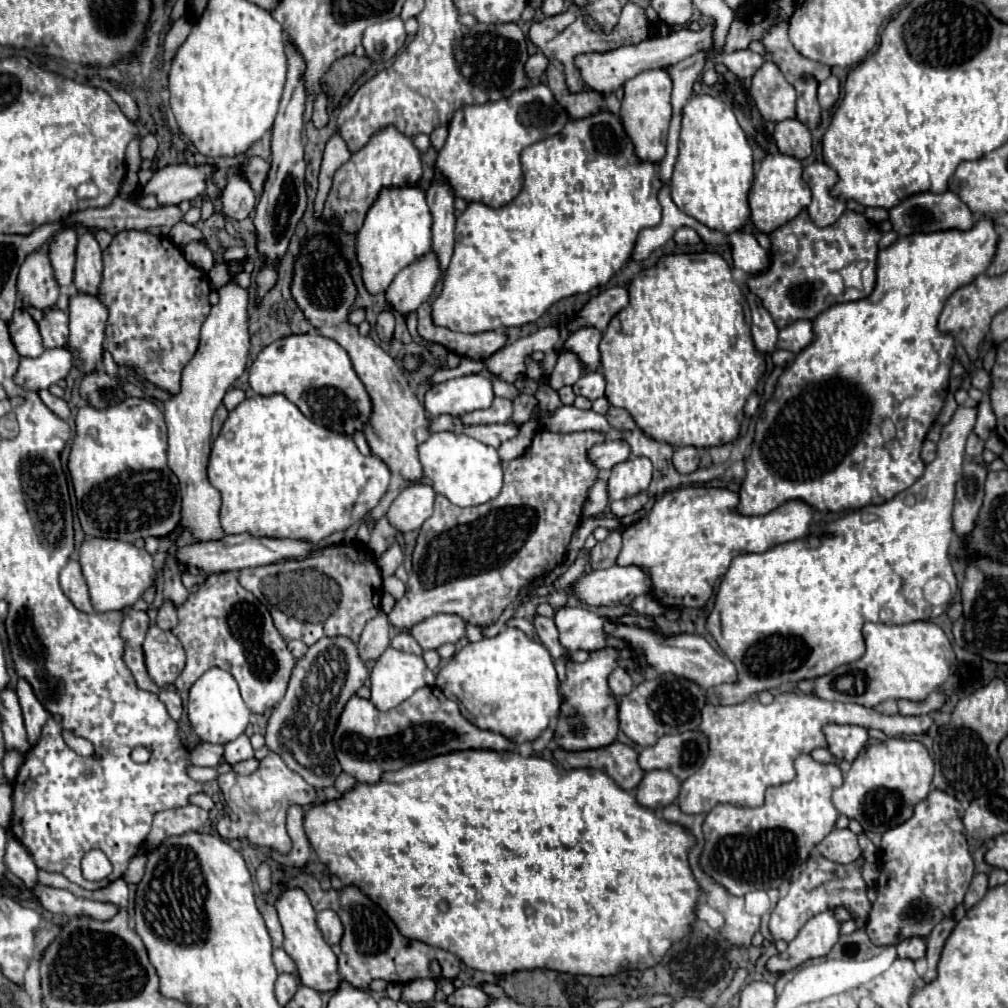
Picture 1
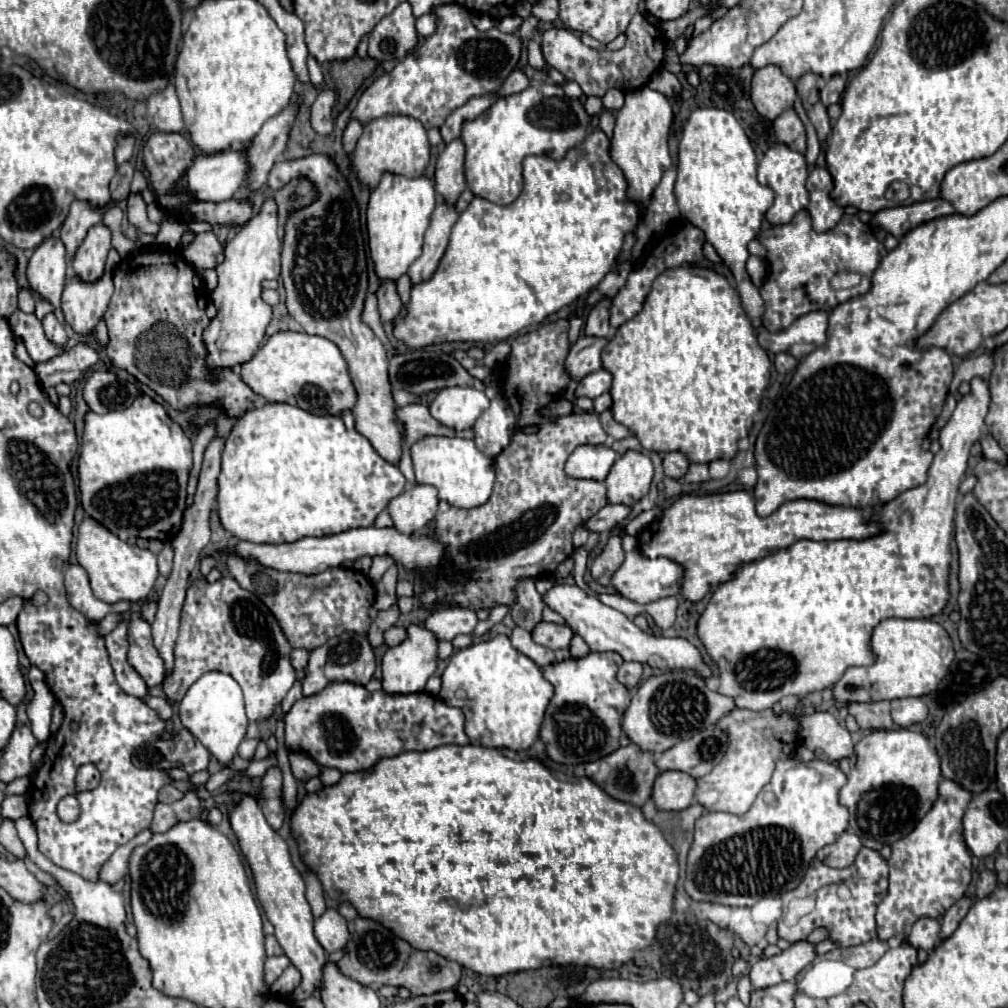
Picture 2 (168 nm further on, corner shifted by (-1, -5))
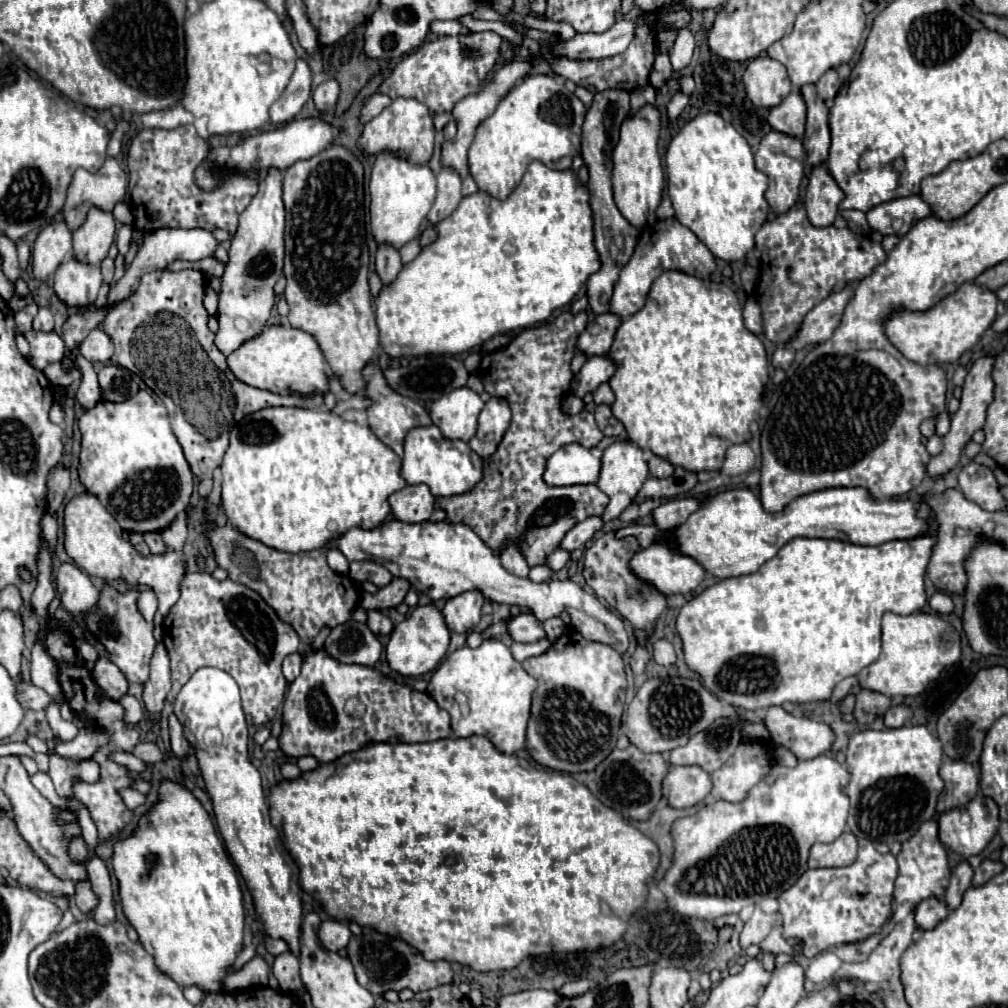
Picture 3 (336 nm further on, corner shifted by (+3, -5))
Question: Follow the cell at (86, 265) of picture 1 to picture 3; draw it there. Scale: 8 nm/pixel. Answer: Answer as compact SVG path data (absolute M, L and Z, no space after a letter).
M96 207L88 211L86 223L72 233L72 249L74 259L88 265L100 265L100 261L108 255L110 245L114 243L114 217L112 213L104 213Z

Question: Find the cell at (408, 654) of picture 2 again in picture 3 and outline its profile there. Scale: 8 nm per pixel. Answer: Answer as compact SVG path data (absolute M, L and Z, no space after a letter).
M434 605L416 607L408 619L398 623L386 645L386 661L392 671L404 677L418 677L432 671L444 657L450 643L450 631L442 619L442 613Z

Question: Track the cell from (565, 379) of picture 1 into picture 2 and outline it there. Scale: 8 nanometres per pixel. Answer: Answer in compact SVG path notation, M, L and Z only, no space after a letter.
M580 335L578 341L572 345L568 359L566 359L566 371L570 373L572 379L580 381L588 373L594 373L602 367L600 353L606 347L608 339L604 337L588 337Z

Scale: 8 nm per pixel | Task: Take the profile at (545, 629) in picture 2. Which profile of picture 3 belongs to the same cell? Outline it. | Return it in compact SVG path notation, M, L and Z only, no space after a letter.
M520 613L510 621L508 633L514 641L522 641L522 643L536 643L540 639L546 639L546 631L542 623L534 615L526 615L526 613Z

